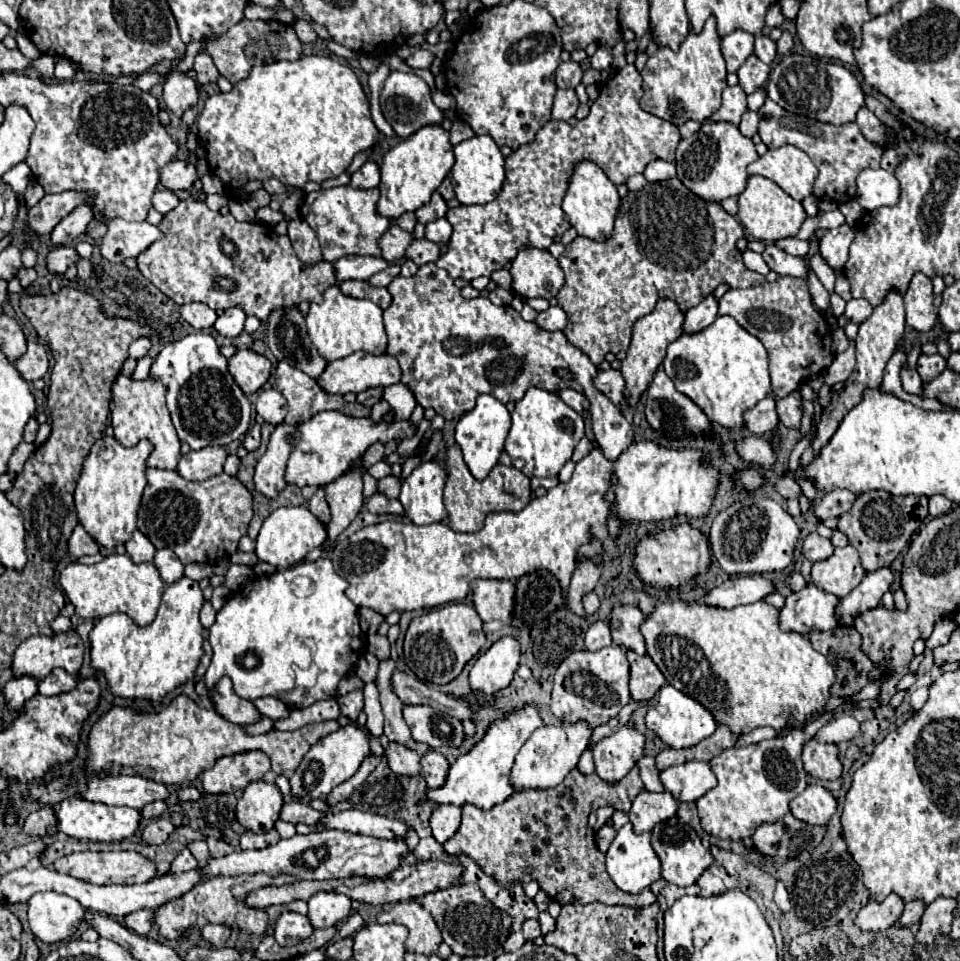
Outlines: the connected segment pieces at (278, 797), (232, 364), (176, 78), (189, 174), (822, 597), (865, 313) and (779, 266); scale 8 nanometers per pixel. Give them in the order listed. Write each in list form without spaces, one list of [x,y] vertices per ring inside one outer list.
[[[258,780],[246,786],[244,796],[238,800],[236,806],[236,818],[246,830],[266,834],[278,820],[282,804],[284,800],[276,784]]]
[[[238,350],[228,360],[228,370],[234,376],[236,384],[242,388],[242,392],[250,396],[266,384],[272,364],[266,356],[260,356],[254,350]]]
[[[170,72],[164,82],[164,102],[174,116],[182,116],[186,110],[198,104],[198,86],[182,72]]]
[[[172,160],[160,172],[160,184],[168,190],[188,190],[196,182],[196,168],[184,160]]]
[[[814,584],[802,588],[800,592],[792,592],[780,608],[780,630],[798,634],[832,630],[838,626],[836,602],[838,598],[834,594],[828,594]]]
[[[852,298],[846,302],[846,310],[844,310],[844,316],[848,322],[864,322],[868,316],[872,314],[872,306],[868,300],[862,300],[862,298]]]
[[[768,244],[766,250],[762,252],[762,258],[770,266],[770,270],[778,272],[780,276],[796,276],[796,278],[806,278],[806,264],[802,258],[784,254],[776,244]]]

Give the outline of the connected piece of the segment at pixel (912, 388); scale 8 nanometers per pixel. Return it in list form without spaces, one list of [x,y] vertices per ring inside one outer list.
[[[902,366],[900,378],[902,378],[902,388],[904,388],[906,394],[922,394],[924,392],[922,378],[918,376],[916,370],[908,370],[906,366]]]

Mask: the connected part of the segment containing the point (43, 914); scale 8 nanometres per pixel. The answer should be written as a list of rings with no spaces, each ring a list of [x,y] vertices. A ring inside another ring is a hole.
[[[38,892],[28,900],[30,930],[34,932],[34,936],[40,942],[46,942],[46,944],[56,944],[56,942],[70,938],[78,930],[80,922],[84,920],[84,912],[86,910],[84,910],[84,906],[80,906],[78,900],[68,898],[64,894],[56,894],[56,892]]]

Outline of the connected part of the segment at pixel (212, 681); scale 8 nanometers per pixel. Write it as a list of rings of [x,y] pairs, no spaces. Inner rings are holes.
[[[322,556],[316,562],[274,572],[270,578],[256,578],[244,592],[230,596],[218,610],[216,622],[210,626],[208,640],[214,658],[204,676],[206,688],[212,690],[222,676],[228,676],[234,682],[234,692],[246,700],[276,696],[288,708],[308,708],[318,700],[334,698],[340,678],[350,674],[358,658],[364,654],[364,634],[356,616],[358,608],[348,600],[346,588],[348,582],[336,574],[330,558]],[[246,654],[258,658],[256,668],[244,668]]]

